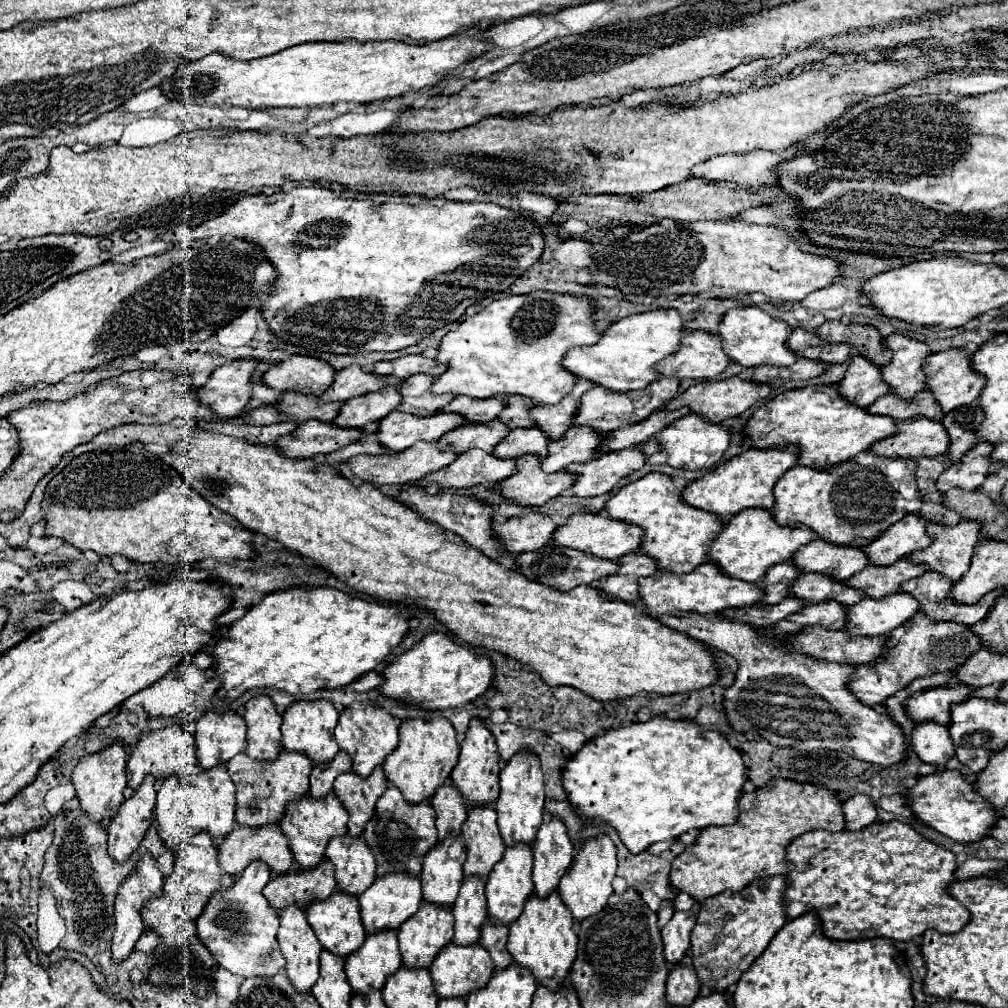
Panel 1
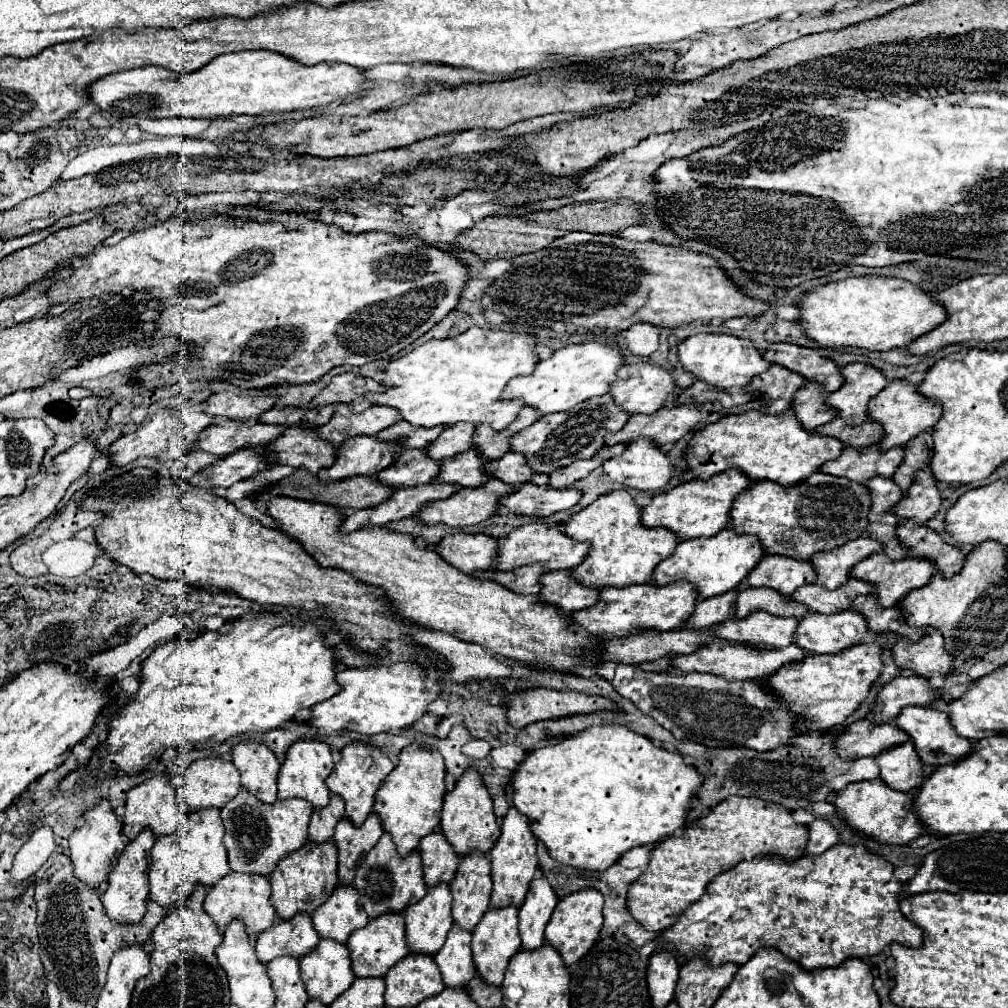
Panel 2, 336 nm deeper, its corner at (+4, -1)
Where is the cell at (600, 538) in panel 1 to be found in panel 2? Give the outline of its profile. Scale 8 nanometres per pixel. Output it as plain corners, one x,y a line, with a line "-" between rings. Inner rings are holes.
537,521
537,523
521,525
519,529
513,529
507,537
497,541
497,569
511,571
531,563
541,563
543,571
573,569
585,559
587,551
589,551
587,543
577,543
571,537
563,535
557,527
547,527
541,521

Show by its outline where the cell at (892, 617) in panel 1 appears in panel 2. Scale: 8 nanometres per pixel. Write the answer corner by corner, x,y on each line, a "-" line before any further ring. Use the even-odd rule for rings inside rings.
807,613
807,617
803,617
795,627
793,643
813,655
833,655
859,645
867,633
867,619
861,613

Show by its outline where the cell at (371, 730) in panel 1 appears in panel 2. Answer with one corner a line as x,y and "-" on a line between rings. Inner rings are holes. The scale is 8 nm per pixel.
351,743
341,751
341,761
333,767
331,775
325,779
325,785
333,795
339,795
345,801
345,817
353,825
359,825
371,815
375,793
385,781
385,777
391,773
391,769
393,769
393,763
379,749
363,743

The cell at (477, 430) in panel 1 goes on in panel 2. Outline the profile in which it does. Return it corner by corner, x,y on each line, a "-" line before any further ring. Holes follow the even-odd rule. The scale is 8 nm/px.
405,449
383,473
377,473
375,479
391,489
397,487
415,487
431,483
439,473
439,463
431,461
425,449

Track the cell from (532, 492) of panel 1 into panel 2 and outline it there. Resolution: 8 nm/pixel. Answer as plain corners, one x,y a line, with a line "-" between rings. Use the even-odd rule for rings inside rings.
489,479
485,485
481,485
477,489
459,489
449,499
427,503
415,517
421,523
427,523
427,525
437,525
437,523
445,523
449,527
469,527
469,525
477,525
477,523
489,519
499,509
499,499
503,495
511,493
511,491
513,491
511,485
505,485
499,479

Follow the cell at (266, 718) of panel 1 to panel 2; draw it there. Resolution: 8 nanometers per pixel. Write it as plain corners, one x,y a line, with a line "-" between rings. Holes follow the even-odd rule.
239,743
233,749
233,763
241,775
241,787
259,801
273,805
277,801
277,757
261,743

